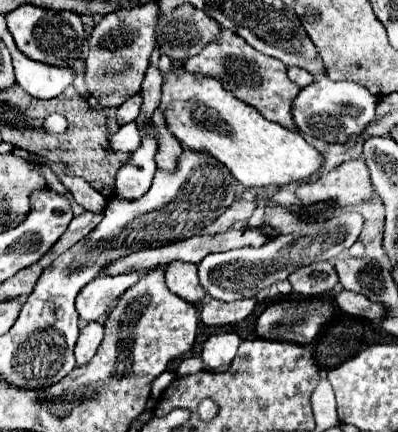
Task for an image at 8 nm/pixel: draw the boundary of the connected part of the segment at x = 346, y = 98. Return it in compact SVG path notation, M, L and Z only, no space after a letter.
M327 76L303 88L293 100L293 118L299 132L325 142L347 142L353 134L361 134L373 120L375 108L381 102L379 94L371 94L355 82L331 82Z

